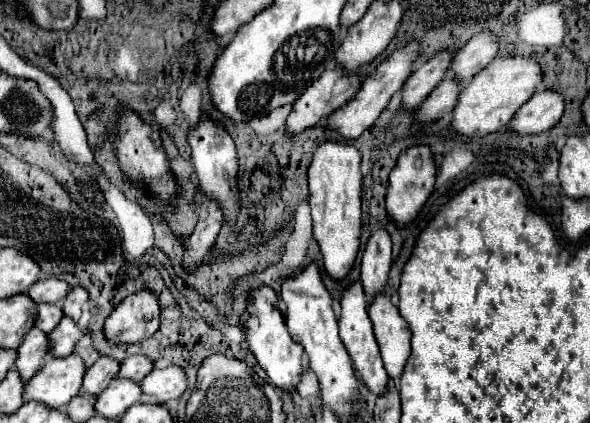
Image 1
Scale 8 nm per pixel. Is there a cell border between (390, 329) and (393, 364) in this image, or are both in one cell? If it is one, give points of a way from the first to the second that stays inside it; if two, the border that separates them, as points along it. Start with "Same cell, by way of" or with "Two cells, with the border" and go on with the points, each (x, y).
Same cell, by way of (395, 346)

